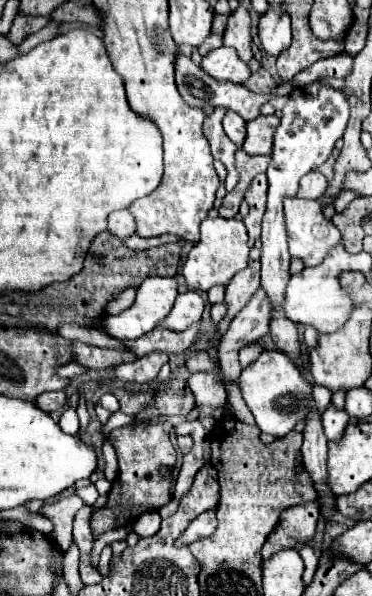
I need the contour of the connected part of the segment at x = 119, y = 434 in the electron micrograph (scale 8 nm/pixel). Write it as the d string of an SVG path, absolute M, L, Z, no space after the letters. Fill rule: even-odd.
M151 423L145 427L121 427L109 433L109 443L115 447L119 459L119 479L113 481L105 507L97 509L91 517L93 539L99 539L105 531L127 525L145 511L159 511L171 501L171 479L159 475L161 465L175 465L177 453L171 445L169 431L171 423Z

